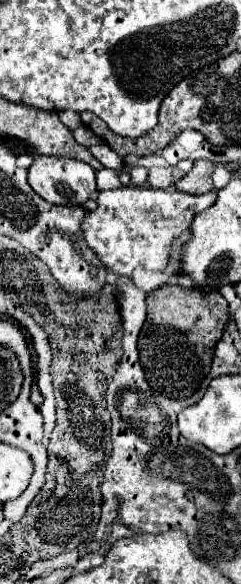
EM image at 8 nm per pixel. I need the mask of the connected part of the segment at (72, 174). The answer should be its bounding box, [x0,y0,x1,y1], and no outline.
[28,156,98,206]

